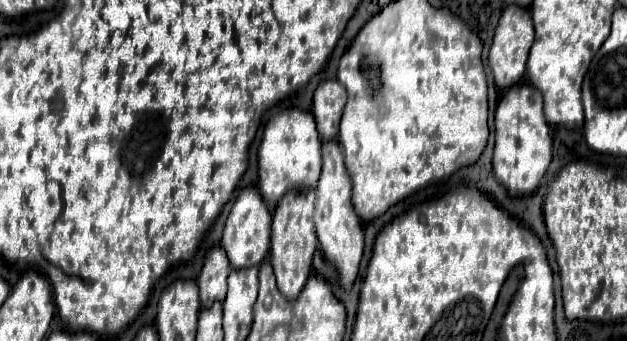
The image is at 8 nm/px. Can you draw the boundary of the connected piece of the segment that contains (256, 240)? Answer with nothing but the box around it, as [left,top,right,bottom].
[220,186,272,270]

